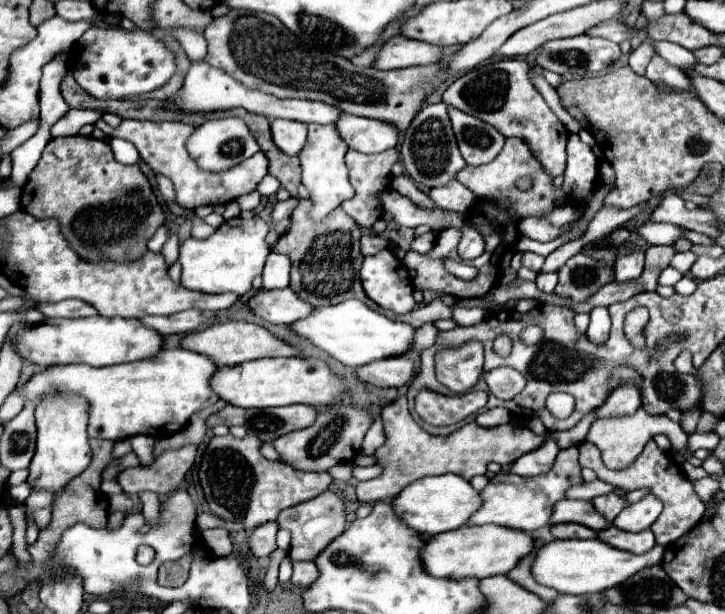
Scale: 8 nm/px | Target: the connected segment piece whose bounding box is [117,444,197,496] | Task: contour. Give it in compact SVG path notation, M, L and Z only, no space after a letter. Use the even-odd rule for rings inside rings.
M185 444L179 450L163 452L151 468L135 466L123 470L117 480L127 494L137 494L141 490L151 490L159 496L167 496L181 488L187 470L195 462L197 448L193 444Z

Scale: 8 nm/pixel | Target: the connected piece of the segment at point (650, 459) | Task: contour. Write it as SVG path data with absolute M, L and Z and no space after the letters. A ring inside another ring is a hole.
M653 440L647 442L645 450L639 454L639 458L635 460L635 464L631 464L627 470L609 470L603 460L601 460L601 452L595 444L589 444L589 442L583 442L579 446L579 464L585 466L585 468L591 468L599 480L623 490L623 492L633 492L633 490L641 490L641 488L647 488L649 494L657 496L661 502L663 502L663 512L659 516L659 520L655 520L653 524L653 534L655 534L655 540L663 546L675 542L677 538L681 538L685 532L689 532L705 514L705 504L697 498L691 482L687 479L687 476L683 474L681 466L677 462L671 460L671 456L667 452L663 452Z

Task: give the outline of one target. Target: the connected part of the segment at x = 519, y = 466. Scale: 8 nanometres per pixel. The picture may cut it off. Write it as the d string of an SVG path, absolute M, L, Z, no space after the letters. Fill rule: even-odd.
M547 438L539 448L527 452L525 456L521 456L513 466L511 472L513 474L521 474L521 476L541 476L547 474L551 470L551 464L555 464L555 456L559 454L559 446L555 444L553 438Z

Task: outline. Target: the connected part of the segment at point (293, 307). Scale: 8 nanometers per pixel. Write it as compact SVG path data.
M291 288L259 290L247 300L247 306L255 316L271 324L291 324L313 310L313 306L303 302Z

